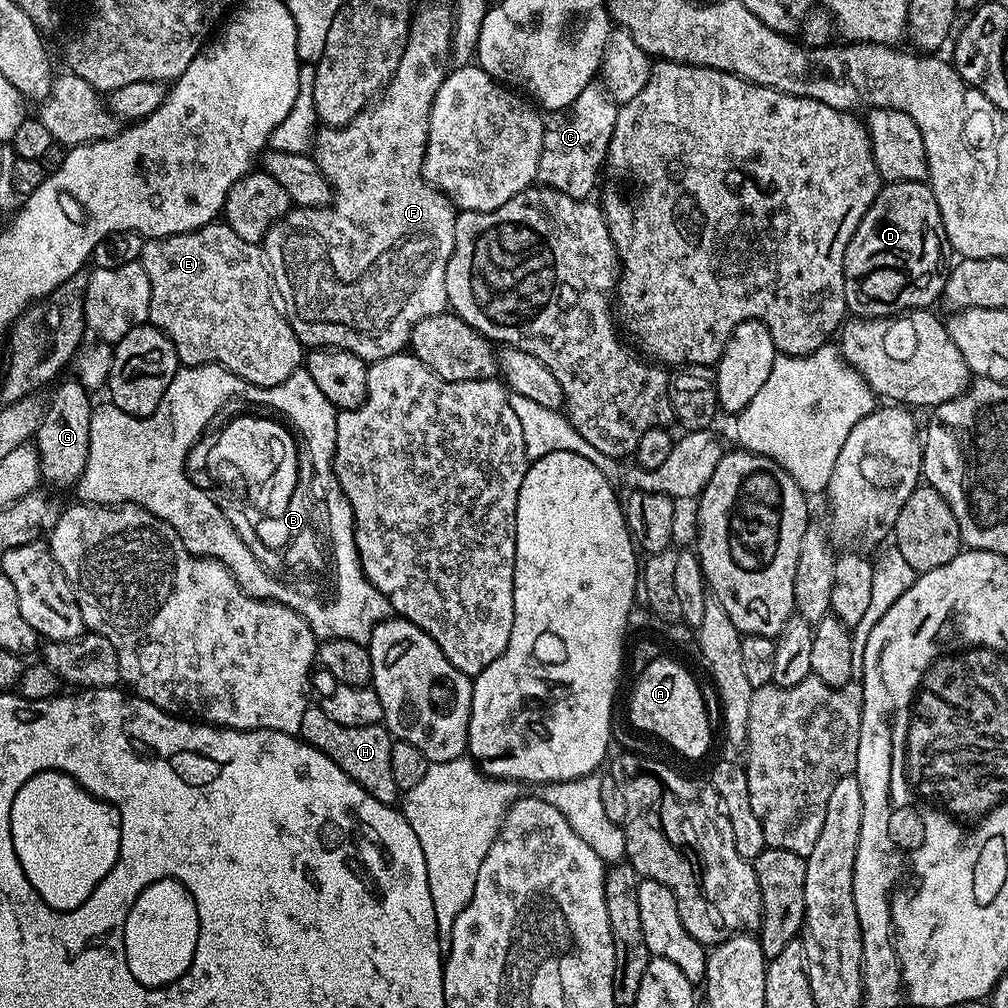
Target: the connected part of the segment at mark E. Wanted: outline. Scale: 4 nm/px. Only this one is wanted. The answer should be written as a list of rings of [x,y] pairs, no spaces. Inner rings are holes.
[[[213,222],[193,232],[183,232],[177,236],[168,236],[164,239],[145,239],[144,249],[140,252],[139,263],[143,264],[146,274],[150,278],[148,323],[155,328],[162,329],[168,335],[181,365],[209,366],[208,364],[221,364],[226,371],[233,372],[238,379],[244,380],[240,382],[254,388],[278,388],[287,385],[291,381],[288,379],[295,374],[296,367],[299,364],[301,367],[306,356],[306,348],[288,324],[287,316],[283,315],[278,307],[278,300],[274,295],[272,273],[268,271],[268,262],[264,259],[264,250],[260,244],[251,244],[246,242],[246,238],[238,238],[238,234],[234,234],[234,230],[228,224]]]

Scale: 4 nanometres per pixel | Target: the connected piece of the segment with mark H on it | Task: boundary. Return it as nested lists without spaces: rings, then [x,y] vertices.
[[[309,706],[306,714],[302,714],[302,726],[299,737],[322,750],[335,764],[342,766],[362,790],[366,790],[378,802],[395,805],[398,800],[398,789],[394,782],[394,774],[390,771],[390,750],[394,743],[394,737],[383,723],[371,724],[370,726],[342,726],[342,722],[334,722],[330,714],[324,712],[323,707]]]

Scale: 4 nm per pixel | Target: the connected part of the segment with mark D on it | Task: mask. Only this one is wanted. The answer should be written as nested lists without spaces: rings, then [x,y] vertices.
[[[893,180],[885,183],[874,202],[866,210],[862,222],[858,222],[858,230],[850,238],[844,255],[844,289],[846,290],[846,302],[848,312],[853,317],[863,319],[878,319],[880,317],[895,317],[897,314],[906,313],[913,309],[931,309],[932,303],[937,303],[944,292],[945,269],[940,269],[940,248],[936,243],[944,240],[944,227],[942,226],[942,214],[938,210],[938,202],[934,198],[931,187],[923,180]]]

